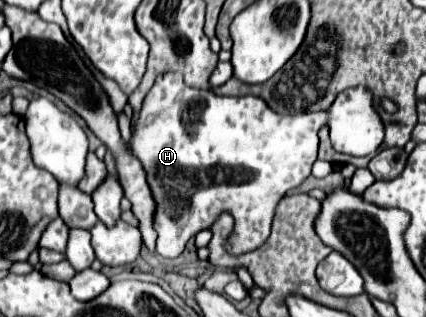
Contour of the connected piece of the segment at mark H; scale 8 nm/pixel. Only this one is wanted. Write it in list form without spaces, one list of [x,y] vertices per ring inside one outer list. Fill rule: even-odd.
[[[163,72],[163,76],[159,76],[159,80],[151,86],[151,92],[147,92],[143,108],[137,114],[137,122],[131,132],[131,152],[139,158],[147,172],[147,184],[151,184],[157,212],[159,208],[229,206],[229,212],[235,218],[235,228],[225,242],[225,250],[237,256],[259,248],[267,240],[277,202],[287,194],[287,190],[297,188],[311,174],[311,166],[317,160],[317,130],[324,124],[331,128],[333,148],[351,156],[373,156],[385,136],[383,120],[373,106],[373,94],[363,86],[341,92],[327,111],[300,112],[291,116],[273,112],[257,96],[217,96],[209,90],[185,86],[177,72]]]

